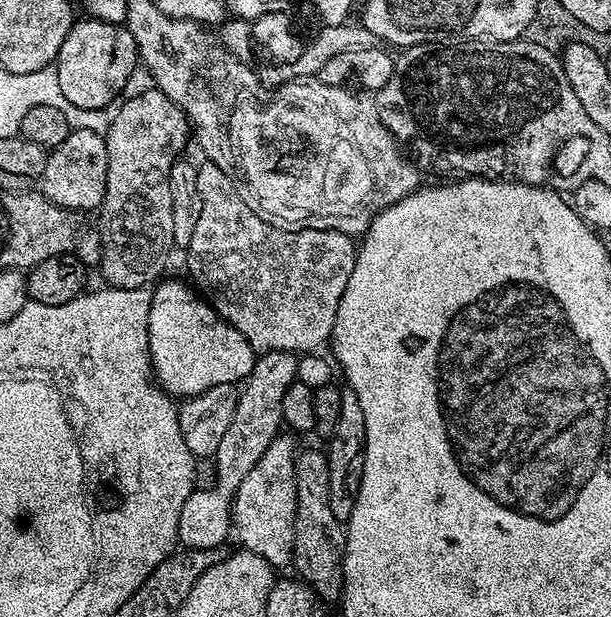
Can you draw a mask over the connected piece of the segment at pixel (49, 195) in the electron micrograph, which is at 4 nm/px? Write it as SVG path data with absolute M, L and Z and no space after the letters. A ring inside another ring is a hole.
M89 128L72 130L61 145L48 152L46 170L38 181L39 191L50 202L83 214L99 209L106 194L106 142L104 136Z

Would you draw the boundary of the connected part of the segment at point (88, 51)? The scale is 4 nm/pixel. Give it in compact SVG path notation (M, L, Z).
M83 19L73 23L56 55L58 86L62 86L62 94L66 94L74 106L107 109L108 103L127 86L132 71L138 68L135 38L123 23Z

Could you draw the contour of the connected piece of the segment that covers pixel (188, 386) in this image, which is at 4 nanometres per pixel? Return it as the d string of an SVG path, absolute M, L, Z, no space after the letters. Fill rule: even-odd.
M168 279L152 288L148 319L148 353L156 383L173 398L191 398L223 384L247 380L257 358L250 342L227 324L195 287Z

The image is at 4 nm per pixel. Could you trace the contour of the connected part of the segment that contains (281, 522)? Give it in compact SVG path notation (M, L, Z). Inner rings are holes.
M277 435L274 442L258 458L258 462L242 478L232 506L234 536L241 540L249 552L266 558L273 569L280 570L293 563L292 547L296 533L296 487L294 486L294 462L298 444L291 435Z

